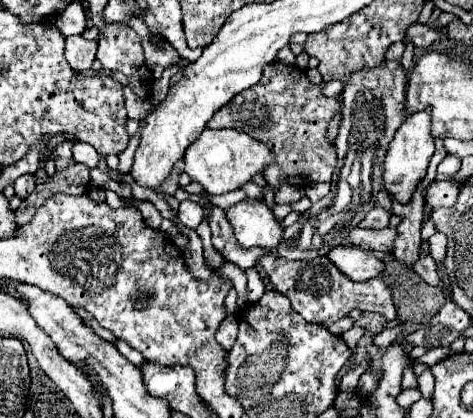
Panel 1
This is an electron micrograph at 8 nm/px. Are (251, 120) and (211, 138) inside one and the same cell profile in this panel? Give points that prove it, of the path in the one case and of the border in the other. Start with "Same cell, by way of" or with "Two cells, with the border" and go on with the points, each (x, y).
Two cells, with the border (207, 128), (238, 129), (250, 135), (253, 139), (268, 145), (269, 149), (275, 154), (275, 161), (262, 174)

